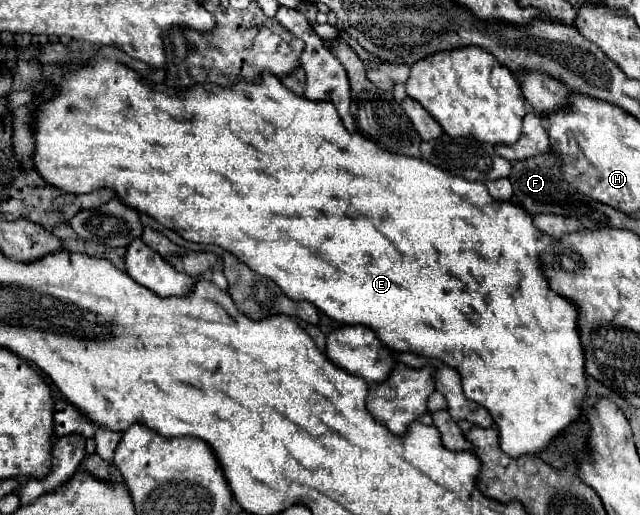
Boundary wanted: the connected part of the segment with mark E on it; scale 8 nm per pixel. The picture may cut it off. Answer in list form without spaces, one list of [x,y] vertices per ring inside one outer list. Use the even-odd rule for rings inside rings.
[[[93,58],[89,60],[89,64],[85,64],[81,70],[77,70],[73,76],[67,76],[65,82],[61,82],[59,86],[59,92],[53,100],[49,102],[43,102],[39,106],[39,110],[35,112],[35,168],[39,174],[43,174],[43,178],[65,190],[65,192],[71,192],[71,194],[83,194],[83,192],[93,192],[97,188],[113,188],[117,192],[117,196],[121,198],[121,202],[129,202],[129,206],[133,206],[135,210],[139,212],[145,212],[149,216],[153,216],[159,224],[175,230],[179,236],[183,236],[185,240],[191,240],[191,242],[199,242],[199,244],[217,244],[225,250],[229,250],[231,254],[235,254],[241,262],[245,262],[253,272],[261,274],[261,276],[267,276],[271,278],[273,282],[277,282],[277,286],[281,286],[281,290],[285,290],[285,294],[289,294],[289,298],[293,300],[307,300],[311,304],[315,304],[321,312],[325,312],[329,318],[341,322],[341,324],[361,324],[361,326],[367,326],[371,328],[373,332],[377,332],[377,336],[381,338],[381,342],[385,346],[391,346],[393,352],[413,352],[413,354],[419,354],[419,356],[425,356],[425,358],[441,358],[447,366],[455,368],[459,374],[461,374],[461,384],[463,384],[463,392],[467,396],[467,400],[473,400],[481,406],[485,406],[495,424],[497,424],[497,430],[499,430],[499,438],[501,438],[501,448],[505,454],[509,454],[511,458],[521,458],[521,456],[535,456],[535,454],[541,454],[545,448],[549,448],[551,440],[561,434],[569,424],[573,424],[577,420],[577,416],[581,416],[581,400],[587,396],[587,374],[585,374],[585,354],[583,354],[583,346],[581,346],[581,336],[579,336],[579,326],[577,326],[577,318],[579,318],[579,308],[569,300],[569,298],[563,298],[561,294],[553,292],[549,288],[549,280],[545,276],[545,270],[541,266],[541,254],[545,254],[545,250],[553,244],[553,238],[549,238],[547,234],[543,234],[541,230],[537,230],[537,226],[533,224],[533,216],[527,214],[519,204],[513,204],[513,202],[501,202],[501,200],[495,200],[483,182],[469,182],[465,178],[457,178],[457,176],[449,176],[445,170],[441,168],[435,168],[433,164],[421,160],[421,158],[405,158],[405,156],[399,156],[399,154],[389,154],[377,146],[373,146],[373,142],[369,142],[365,136],[361,136],[359,132],[347,132],[335,106],[331,102],[321,102],[321,100],[309,100],[309,98],[303,98],[303,96],[297,96],[293,94],[291,90],[287,90],[281,80],[277,76],[273,76],[271,72],[263,72],[263,80],[261,84],[247,84],[247,82],[239,82],[235,84],[233,88],[221,88],[217,84],[197,84],[197,86],[191,86],[191,88],[185,88],[185,90],[173,90],[173,88],[165,88],[165,86],[147,86],[139,80],[137,72],[131,70],[129,66],[117,62],[115,58]],[[463,318],[467,318],[475,330],[461,330],[457,328],[457,324],[463,322]]]

